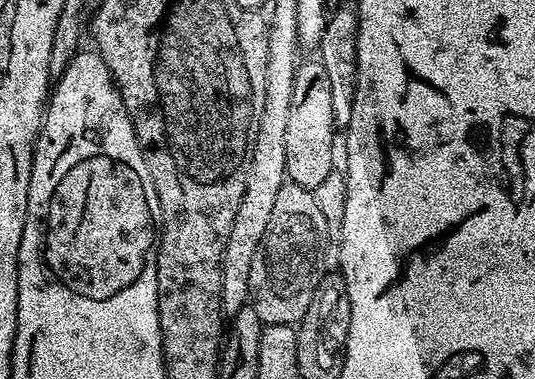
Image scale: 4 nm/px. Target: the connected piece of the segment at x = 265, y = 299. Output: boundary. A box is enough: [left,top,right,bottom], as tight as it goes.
[249,181,331,326]

